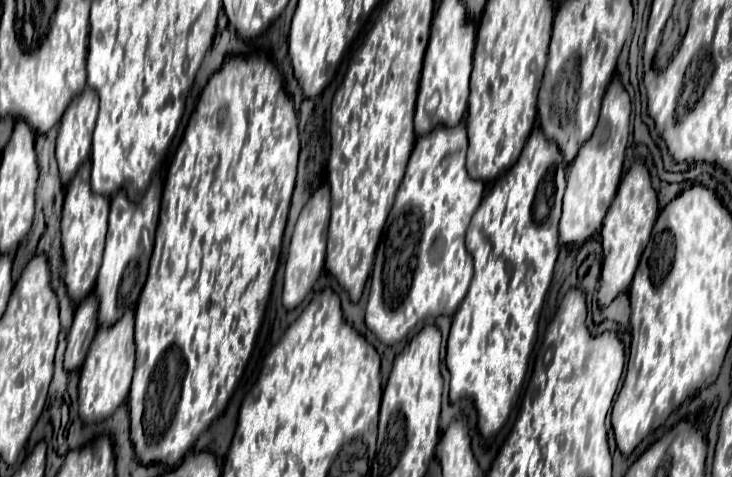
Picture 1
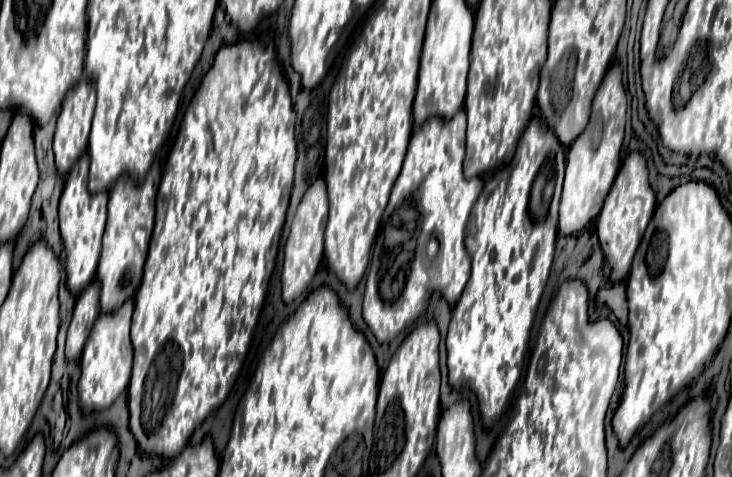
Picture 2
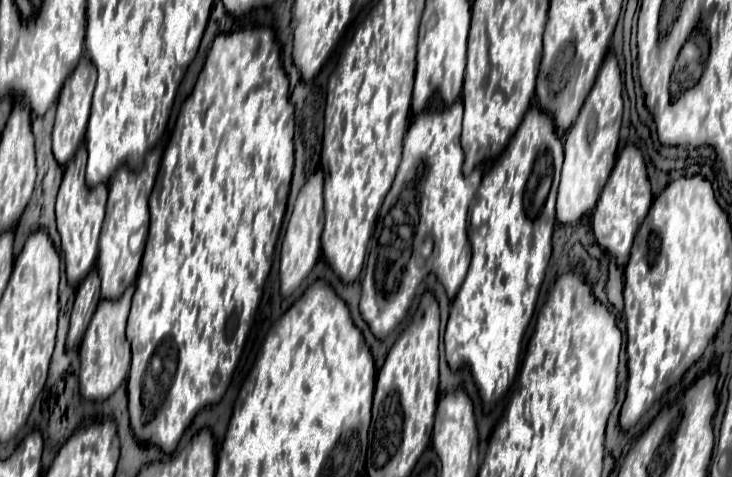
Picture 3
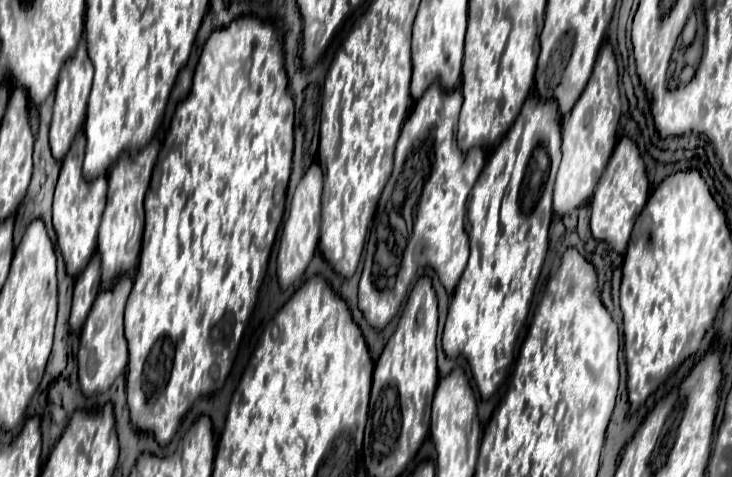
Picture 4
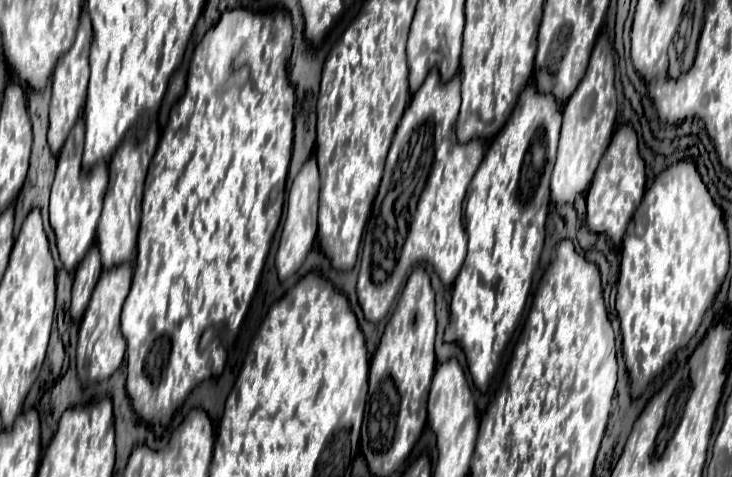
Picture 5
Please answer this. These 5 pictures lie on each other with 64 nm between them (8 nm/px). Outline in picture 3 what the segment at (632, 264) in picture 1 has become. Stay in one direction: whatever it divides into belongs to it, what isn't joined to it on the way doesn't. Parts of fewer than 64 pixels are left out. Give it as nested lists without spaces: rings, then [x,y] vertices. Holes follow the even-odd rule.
[[[626,146],[618,154],[618,160],[616,160],[616,166],[610,174],[610,180],[606,182],[602,196],[596,204],[596,210],[592,214],[592,230],[596,234],[598,244],[616,258],[616,264],[620,268],[624,268],[628,258],[630,258],[634,236],[636,236],[640,224],[644,222],[644,216],[648,214],[652,200],[654,200],[654,196],[650,190],[648,176],[646,176],[644,158],[636,146]]]

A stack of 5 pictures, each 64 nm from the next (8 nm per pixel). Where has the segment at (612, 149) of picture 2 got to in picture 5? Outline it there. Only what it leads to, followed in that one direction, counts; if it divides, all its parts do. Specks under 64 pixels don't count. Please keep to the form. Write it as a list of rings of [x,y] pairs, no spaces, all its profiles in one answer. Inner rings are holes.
[[[600,36],[594,46],[584,80],[580,82],[580,86],[564,106],[558,160],[550,182],[554,204],[574,204],[576,196],[590,188],[594,172],[600,164],[600,158],[604,156],[610,144],[610,138],[614,134],[616,114],[618,114],[618,102],[616,102],[616,88],[614,88],[612,46],[606,36]]]

